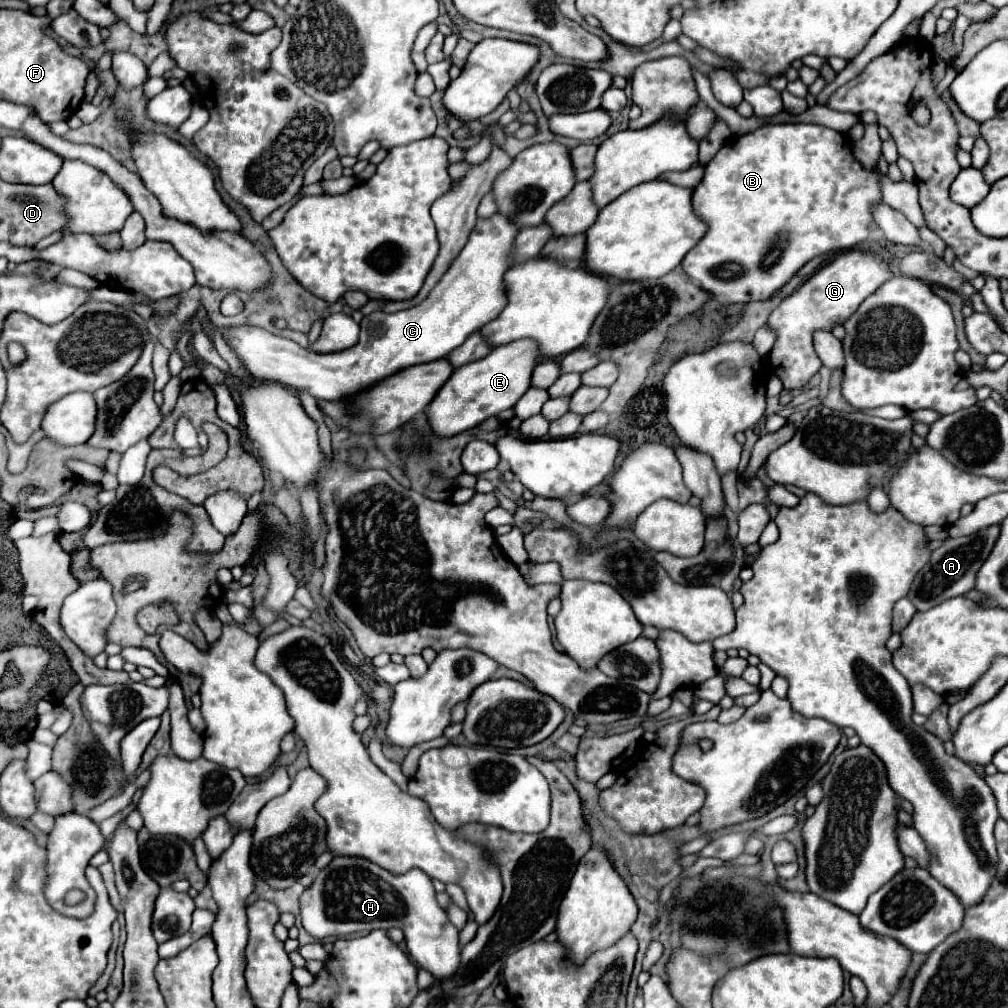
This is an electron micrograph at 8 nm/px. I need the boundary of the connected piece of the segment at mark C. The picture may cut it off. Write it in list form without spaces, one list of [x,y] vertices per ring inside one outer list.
[[[501,213],[487,219],[479,217],[467,245],[433,287],[429,297],[407,311],[375,311],[363,317],[359,343],[351,349],[325,355],[313,353],[311,349],[303,349],[289,339],[257,327],[223,329],[225,339],[253,379],[277,381],[293,389],[301,387],[315,399],[341,401],[371,389],[371,385],[383,381],[383,377],[391,377],[405,367],[447,357],[453,349],[463,345],[471,333],[493,321],[507,305],[503,275],[511,269],[511,251],[515,249],[517,233],[519,227]]]

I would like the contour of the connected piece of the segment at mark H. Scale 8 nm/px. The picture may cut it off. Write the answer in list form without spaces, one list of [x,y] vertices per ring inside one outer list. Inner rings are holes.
[[[333,857],[331,863],[319,871],[311,887],[303,891],[299,911],[305,931],[315,939],[399,927],[405,933],[411,959],[437,981],[451,979],[459,967],[459,931],[449,923],[447,913],[439,909],[431,877],[421,869],[391,875],[379,869],[379,865],[359,857]]]

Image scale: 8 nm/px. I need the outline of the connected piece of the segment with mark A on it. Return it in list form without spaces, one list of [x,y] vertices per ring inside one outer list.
[[[991,525],[987,529],[981,529],[969,537],[949,537],[943,541],[941,547],[937,547],[929,559],[929,565],[925,565],[911,589],[909,589],[909,601],[917,607],[917,611],[927,611],[951,597],[957,597],[957,595],[965,595],[969,593],[971,589],[975,589],[975,577],[977,577],[977,571],[981,569],[981,565],[985,563],[985,559],[989,557],[995,541],[999,537],[999,525]]]

